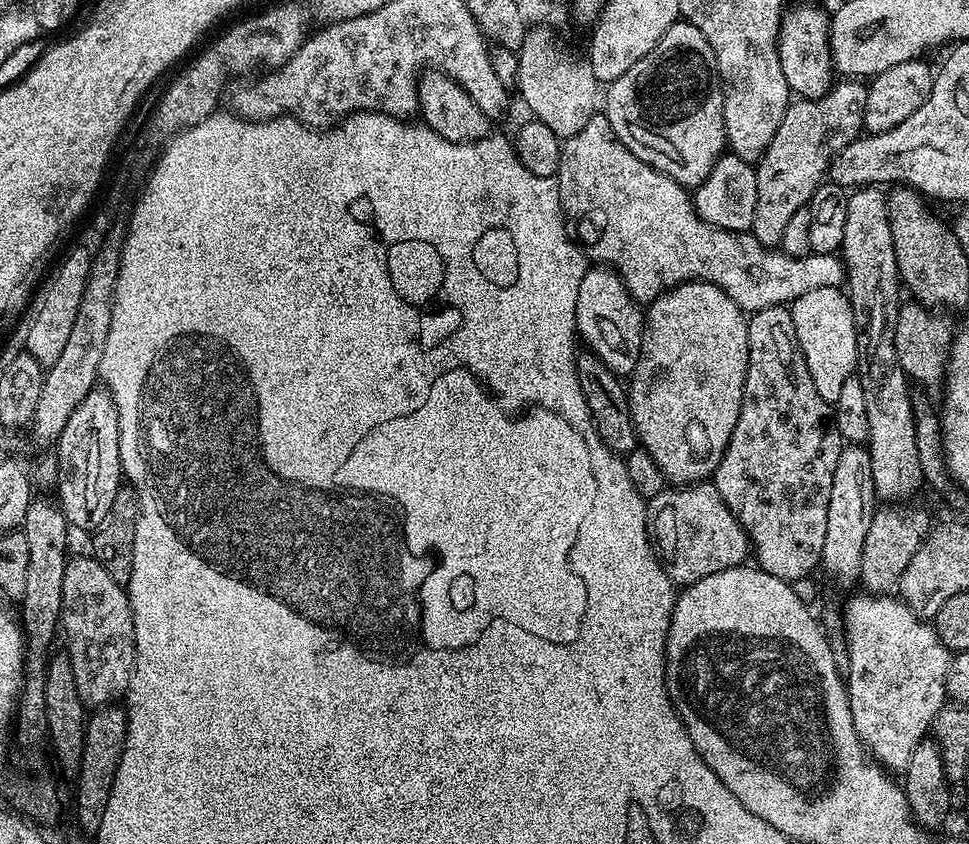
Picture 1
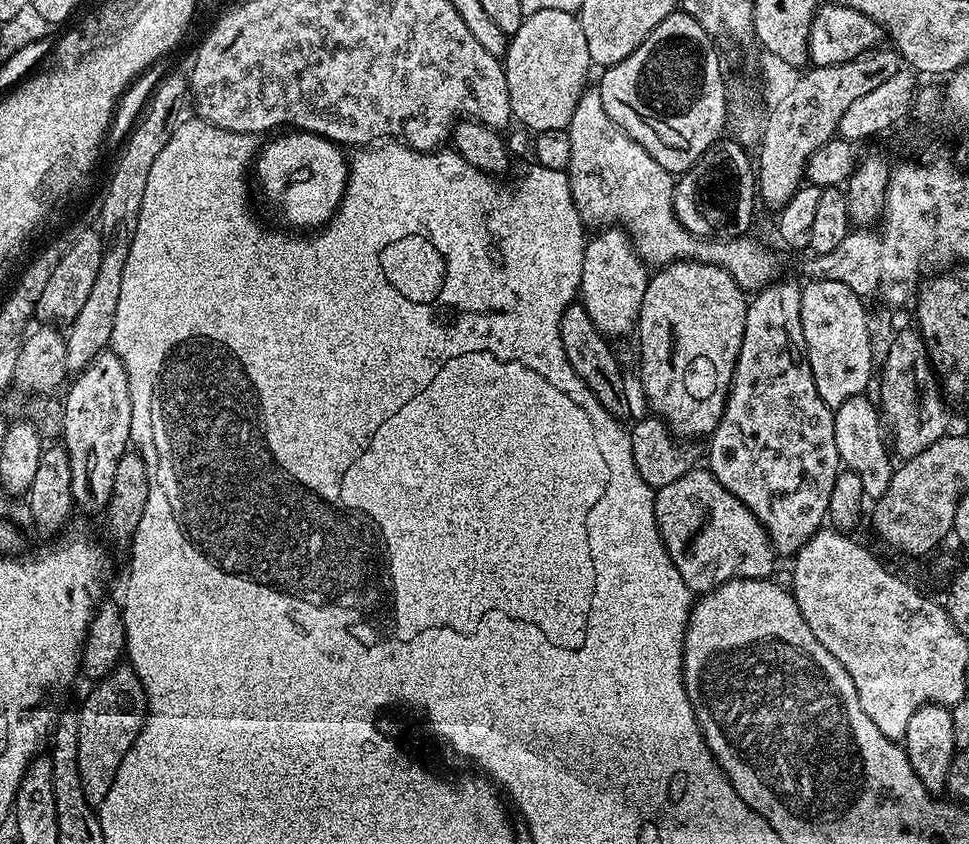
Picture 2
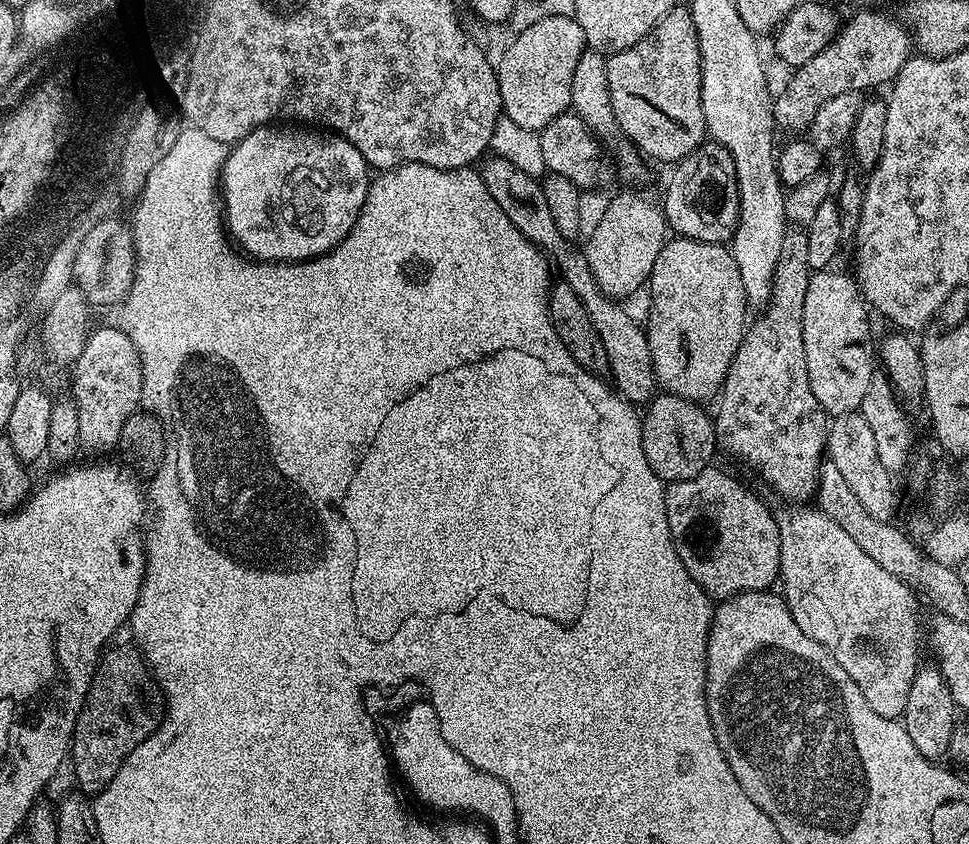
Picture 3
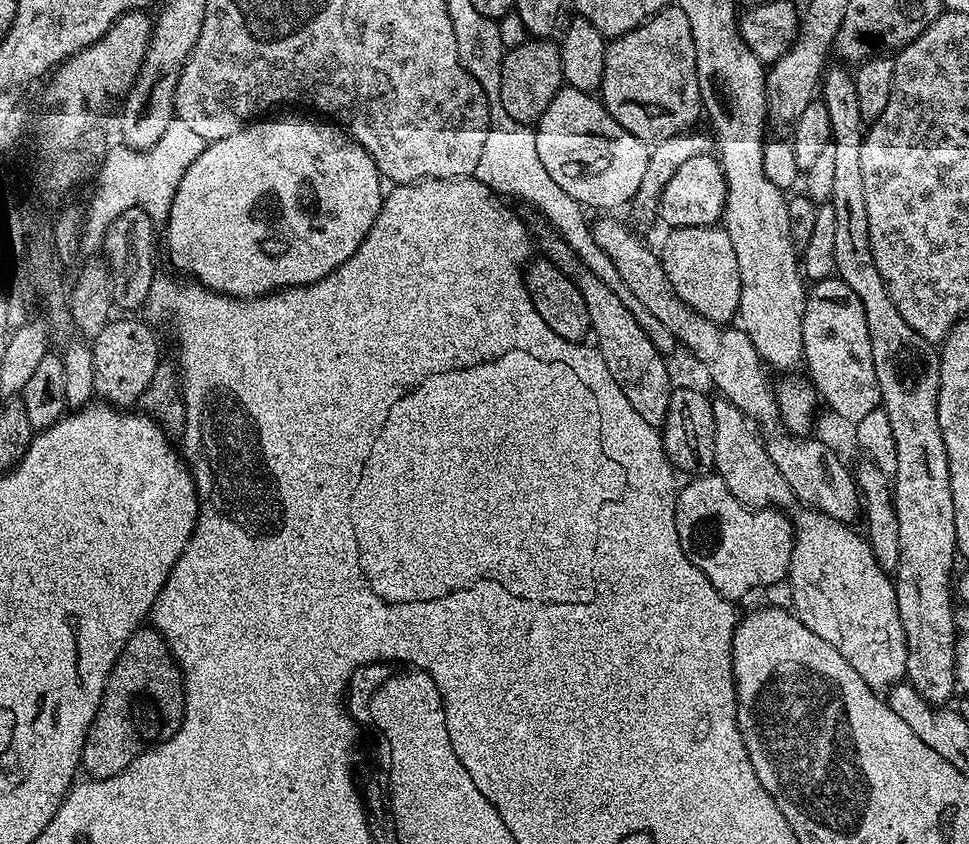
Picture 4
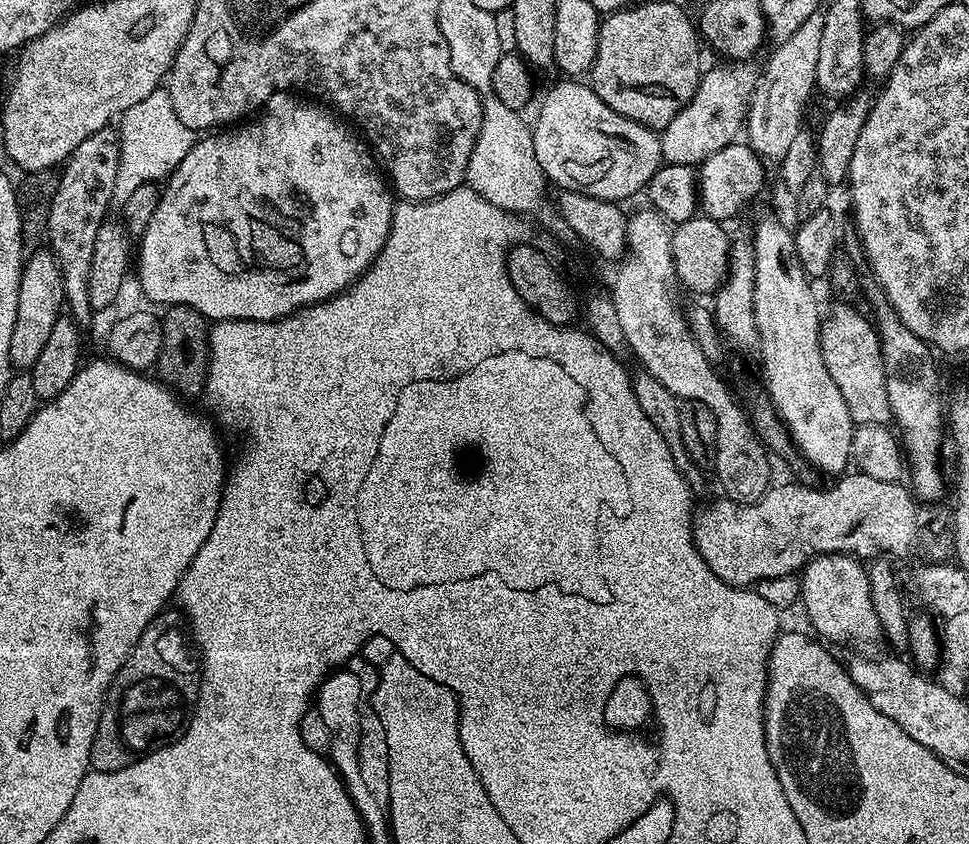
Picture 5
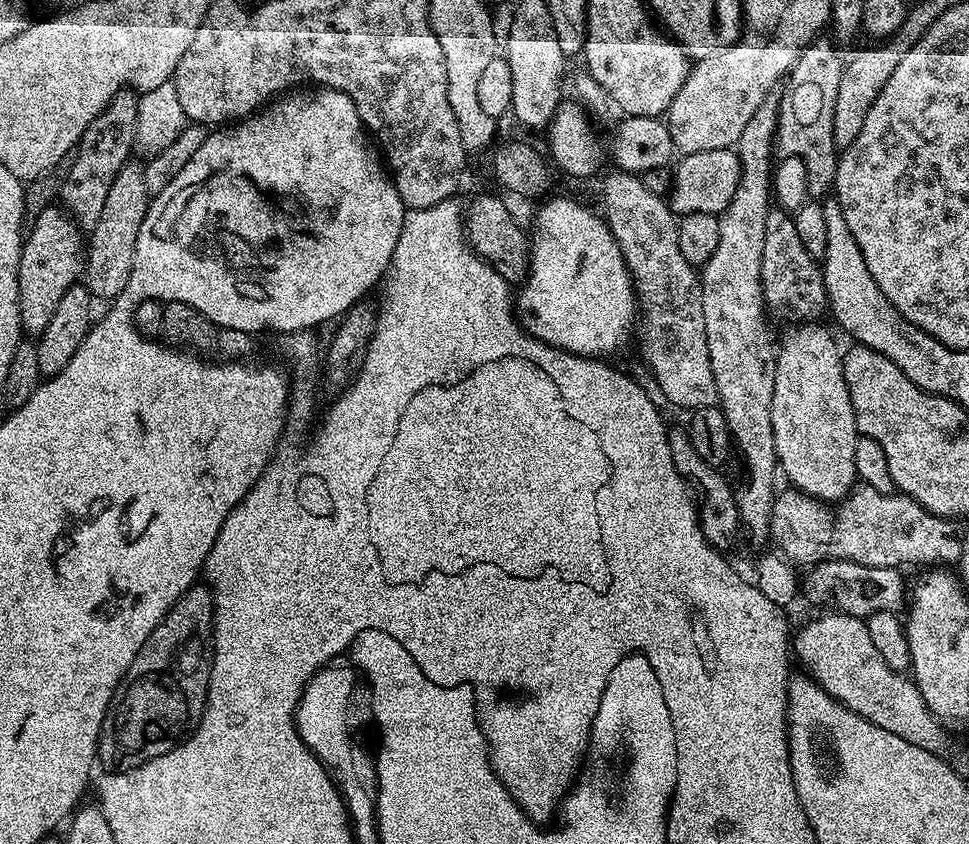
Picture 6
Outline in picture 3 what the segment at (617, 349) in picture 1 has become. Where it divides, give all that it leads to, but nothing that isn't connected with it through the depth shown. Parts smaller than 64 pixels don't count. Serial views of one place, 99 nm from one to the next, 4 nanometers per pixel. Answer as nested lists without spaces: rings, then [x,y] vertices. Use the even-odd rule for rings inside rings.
[[[620,192],[608,204],[608,209],[600,216],[600,221],[592,228],[588,236],[588,248],[586,255],[590,262],[590,270],[594,278],[598,278],[598,286],[607,296],[613,298],[624,298],[620,296],[632,296],[636,291],[647,285],[650,274],[654,270],[654,261],[658,258],[658,250],[666,242],[666,223],[664,209],[659,203],[656,204],[648,196],[640,192]]]

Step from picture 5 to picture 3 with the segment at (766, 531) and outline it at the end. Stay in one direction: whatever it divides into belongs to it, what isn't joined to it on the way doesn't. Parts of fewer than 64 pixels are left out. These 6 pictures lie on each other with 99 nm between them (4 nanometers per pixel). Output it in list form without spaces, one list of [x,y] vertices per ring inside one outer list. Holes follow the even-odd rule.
[[[716,466],[705,468],[702,474],[698,474],[694,478],[686,478],[669,483],[666,488],[666,518],[670,526],[670,534],[672,541],[676,547],[678,558],[682,558],[682,566],[686,566],[686,570],[690,574],[690,578],[694,578],[694,582],[698,582],[698,586],[702,586],[702,590],[712,597],[713,601],[729,600],[731,596],[737,596],[743,592],[762,592],[773,587],[777,583],[780,574],[780,527],[776,524],[776,517],[773,509],[767,508],[758,497],[752,492],[747,492],[738,481],[732,476],[727,476],[724,472],[719,472]]]

